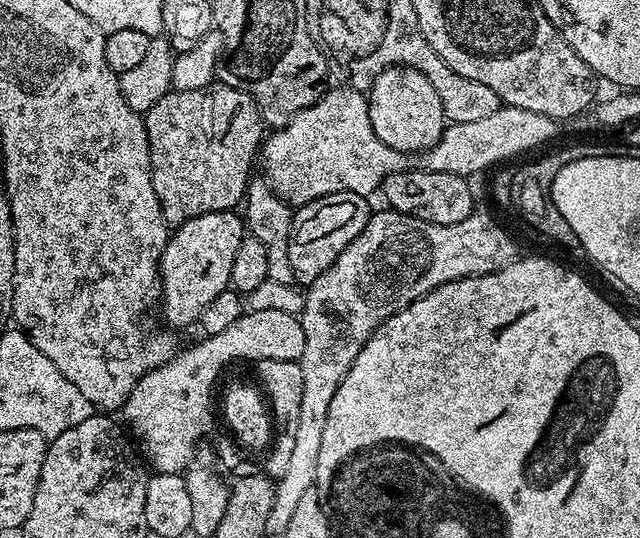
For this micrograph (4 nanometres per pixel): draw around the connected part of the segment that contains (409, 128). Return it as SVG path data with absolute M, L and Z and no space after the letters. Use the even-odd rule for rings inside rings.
M390 66L376 76L369 91L367 111L369 112L369 120L373 124L373 132L377 132L379 139L399 156L415 154L418 150L430 151L438 146L439 138L442 137L445 129L441 96L437 96L433 84L429 84L429 80L421 72L408 66Z

